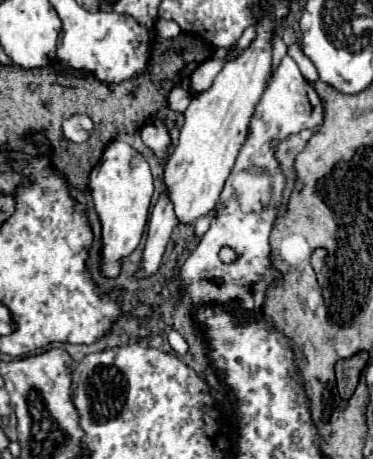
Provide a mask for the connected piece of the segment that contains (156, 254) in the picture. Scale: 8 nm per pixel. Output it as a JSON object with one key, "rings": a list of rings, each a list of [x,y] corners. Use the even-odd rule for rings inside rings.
{"rings":[[[163,188],[163,192],[159,194],[159,200],[151,212],[151,220],[149,220],[149,236],[147,236],[147,244],[145,244],[145,254],[143,254],[143,264],[141,264],[141,278],[153,276],[159,270],[165,246],[169,242],[171,230],[177,224],[177,216],[173,210],[173,202],[167,196],[167,190]]]}

